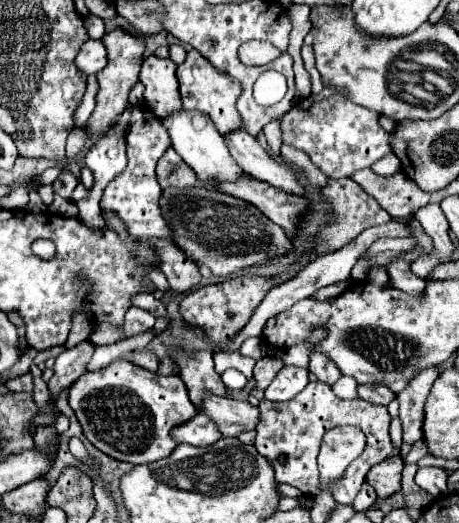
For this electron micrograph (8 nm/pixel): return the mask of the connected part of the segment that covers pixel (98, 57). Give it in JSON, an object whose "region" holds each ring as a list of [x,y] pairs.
{"region":[[[87,40],[75,58],[75,66],[87,76],[97,74],[103,66],[107,66],[107,50],[105,50],[103,42]]]}

